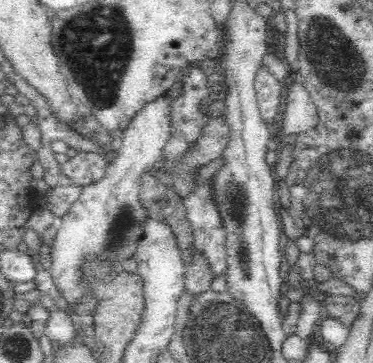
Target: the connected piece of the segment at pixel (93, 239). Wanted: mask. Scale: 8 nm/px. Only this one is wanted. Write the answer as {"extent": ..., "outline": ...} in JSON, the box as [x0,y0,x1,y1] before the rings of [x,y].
{"extent":[50,93,174,307],"outline":[[[165,93],[149,101],[134,116],[130,127],[121,136],[118,157],[108,164],[106,175],[92,185],[81,186],[79,198],[57,221],[54,243],[50,252],[52,279],[56,287],[72,307],[81,301],[81,292],[75,287],[75,271],[84,252],[112,254],[110,260],[120,265],[123,259],[135,253],[135,241],[141,233],[141,221],[147,217],[137,198],[138,177],[151,170],[156,161],[161,161],[166,145],[172,139],[174,99]]]}

